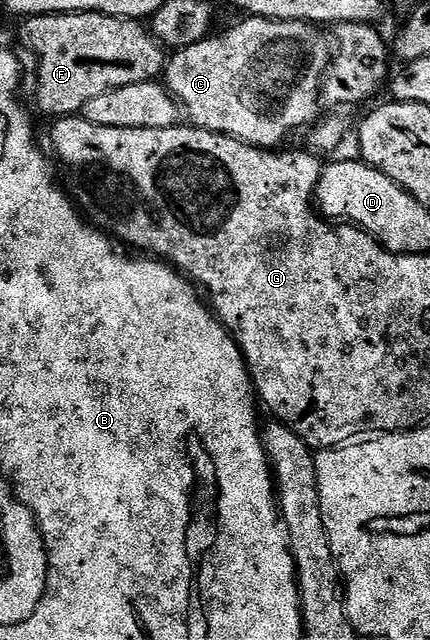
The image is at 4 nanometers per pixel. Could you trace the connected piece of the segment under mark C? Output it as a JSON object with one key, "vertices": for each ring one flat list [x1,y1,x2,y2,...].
{"vertices":[[250,16,242,19,242,24,237,24,234,28,226,30,222,36,218,34,210,35,209,39,201,40,197,44,192,44,186,48,176,49,168,57,165,71,163,73,164,87,168,88,170,96,177,101,178,105,189,115,188,123,194,128,211,130,224,136,233,136,236,140,242,140,244,144,252,144,255,148,266,150,276,149,292,132,308,129,310,125,318,119,317,104,319,105,319,89,325,79,325,74,329,70,331,63,331,44,325,41,325,36,320,27,315,24,305,24,294,20,265,20,261,16]]}

